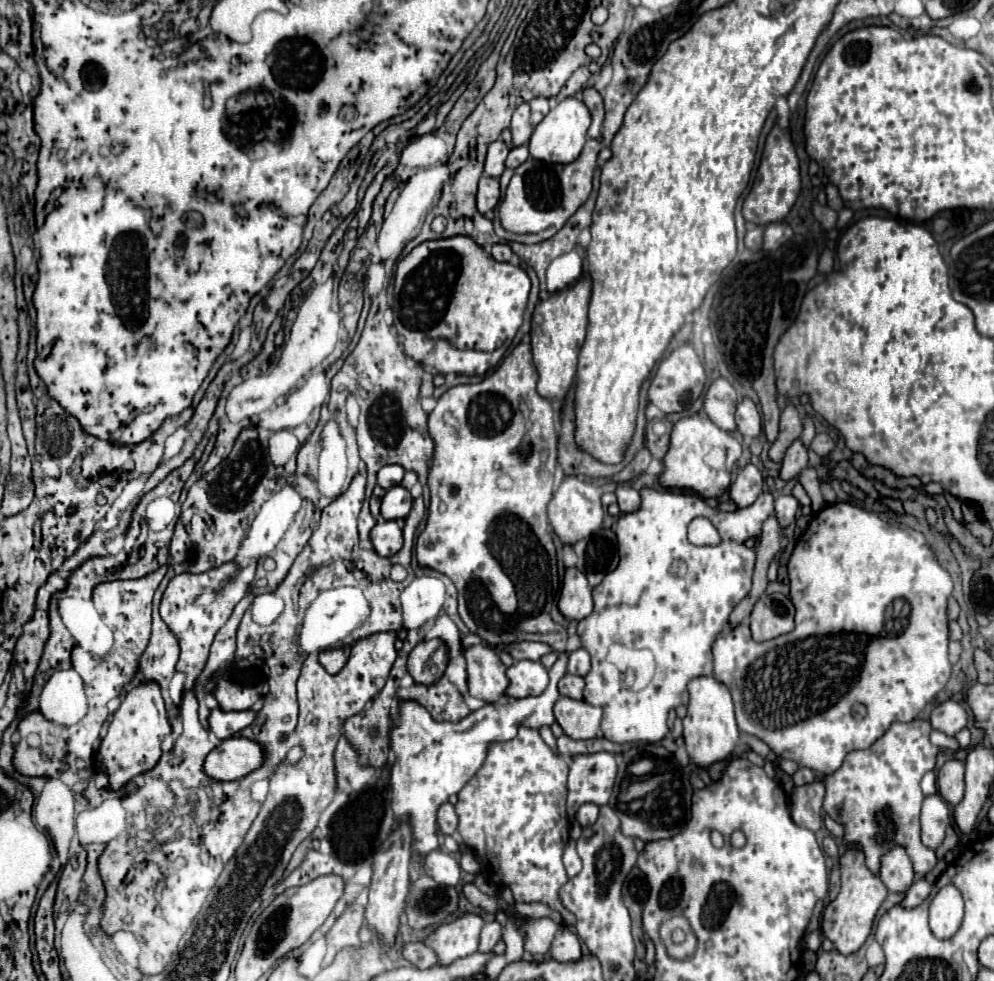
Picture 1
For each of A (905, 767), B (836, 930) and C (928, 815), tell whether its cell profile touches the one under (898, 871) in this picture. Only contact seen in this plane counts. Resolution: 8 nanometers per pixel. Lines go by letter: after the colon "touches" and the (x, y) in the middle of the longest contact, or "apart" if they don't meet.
A: touches (907, 855)
B: touches (883, 883)
C: apart

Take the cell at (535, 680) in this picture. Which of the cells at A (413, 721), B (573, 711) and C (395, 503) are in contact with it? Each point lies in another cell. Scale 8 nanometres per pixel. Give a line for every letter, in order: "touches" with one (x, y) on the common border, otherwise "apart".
A: touches (538, 693)
B: apart
C: apart

